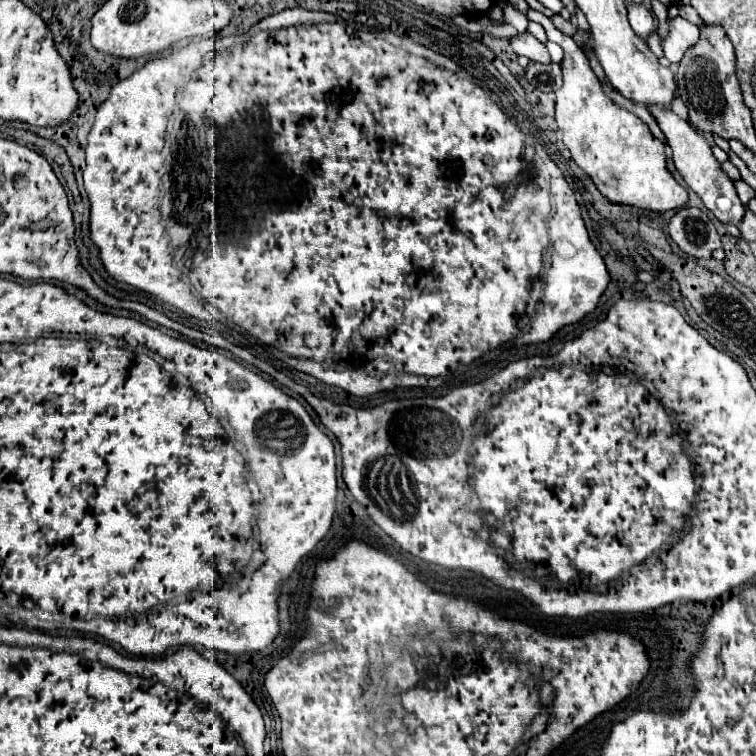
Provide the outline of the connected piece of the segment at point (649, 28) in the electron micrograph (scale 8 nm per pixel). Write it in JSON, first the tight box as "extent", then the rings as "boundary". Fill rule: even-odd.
{"extent":[627,4,657,40],"boundary":[[[643,4],[641,6],[629,6],[627,10],[629,10],[631,28],[635,30],[635,34],[639,34],[643,40],[647,40],[657,30],[653,14]]]}

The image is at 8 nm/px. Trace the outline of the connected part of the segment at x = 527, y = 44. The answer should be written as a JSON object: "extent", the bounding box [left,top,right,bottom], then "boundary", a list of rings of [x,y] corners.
{"extent":[509,32,551,64],"boundary":[[[529,32],[511,36],[511,38],[509,38],[509,46],[513,48],[513,52],[515,52],[517,56],[527,56],[529,60],[541,62],[541,64],[551,62],[551,60],[549,60],[549,54],[547,54],[547,50],[545,50],[545,46],[543,46],[533,34],[529,34]]]}

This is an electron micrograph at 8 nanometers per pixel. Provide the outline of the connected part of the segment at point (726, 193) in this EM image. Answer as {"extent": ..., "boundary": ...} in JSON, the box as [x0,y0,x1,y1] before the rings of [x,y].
{"extent":[647,106,745,224],"boundary":[[[647,106],[647,110],[655,116],[659,128],[663,130],[663,134],[667,138],[667,144],[673,150],[675,168],[679,170],[679,174],[683,176],[683,180],[687,182],[687,186],[703,200],[703,204],[707,206],[707,210],[711,210],[719,222],[739,224],[741,218],[743,218],[743,214],[745,214],[745,206],[737,198],[733,180],[729,180],[729,176],[721,170],[721,164],[711,154],[709,142],[701,134],[697,134],[697,130],[687,120],[679,118],[671,108]]]}

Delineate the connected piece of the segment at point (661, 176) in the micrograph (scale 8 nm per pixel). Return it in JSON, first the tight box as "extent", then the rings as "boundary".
{"extent":[529,10,687,212],"boundary":[[[529,10],[529,20],[539,22],[545,28],[547,38],[565,50],[561,62],[563,86],[555,92],[555,118],[559,130],[563,132],[563,142],[577,166],[591,176],[599,192],[611,202],[655,212],[683,208],[687,202],[687,190],[679,186],[667,170],[663,142],[651,134],[643,120],[615,104],[605,94],[599,78],[589,66],[587,56],[571,36],[559,32],[543,12]]]}

